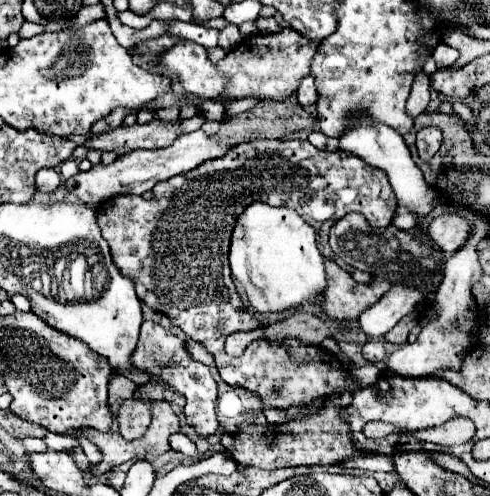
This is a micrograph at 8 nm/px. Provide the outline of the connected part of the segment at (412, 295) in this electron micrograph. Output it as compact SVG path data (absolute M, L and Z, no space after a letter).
M391 286L391 294L361 312L359 330L367 336L383 336L399 322L399 318L403 318L403 314L417 310L417 306L421 306L427 298L429 294L419 294L419 290Z

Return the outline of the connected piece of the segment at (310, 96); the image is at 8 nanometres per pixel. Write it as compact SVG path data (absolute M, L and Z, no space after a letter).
M305 76L297 88L297 100L301 106L309 106L317 102L317 88L315 88L315 80L311 76Z

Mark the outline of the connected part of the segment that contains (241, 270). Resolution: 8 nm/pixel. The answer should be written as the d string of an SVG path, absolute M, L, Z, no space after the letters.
M253 202L247 210L237 218L231 236L229 264L233 276L245 288L249 306L259 314L275 314L289 308L297 308L305 302L315 302L317 296L325 292L327 276L325 276L325 258L315 242L315 228L307 224L295 210L291 208L271 208L265 202Z

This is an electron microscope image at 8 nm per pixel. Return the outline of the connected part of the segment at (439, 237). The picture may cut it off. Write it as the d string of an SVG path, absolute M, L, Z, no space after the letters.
M443 214L431 220L427 226L427 236L443 252L455 252L467 240L467 220L457 214Z

